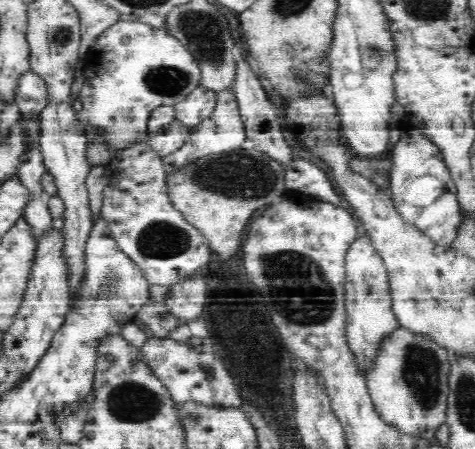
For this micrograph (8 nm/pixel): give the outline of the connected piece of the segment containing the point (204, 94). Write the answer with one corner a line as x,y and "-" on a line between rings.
199,85
193,92
187,94
181,102
173,105
176,120
185,126
194,128
208,116
211,116
217,101
215,91

